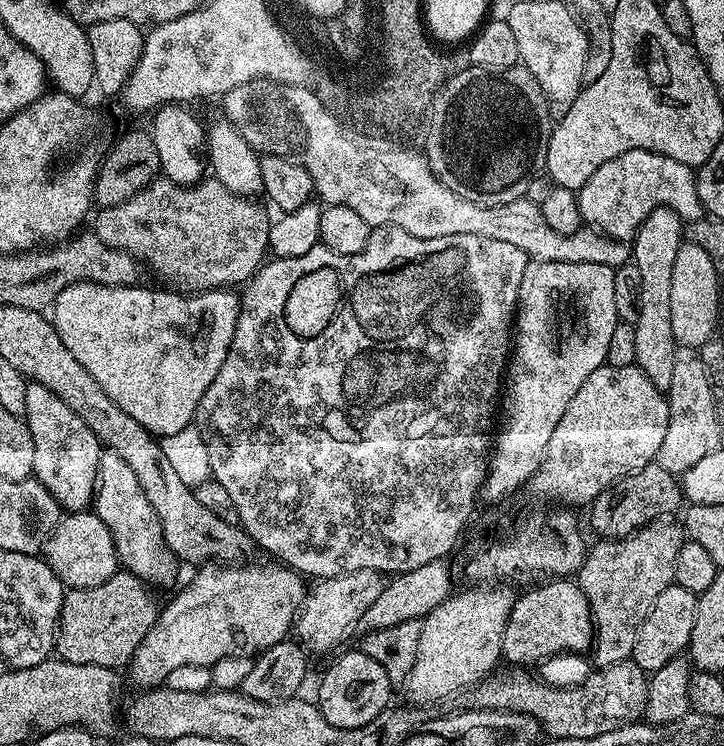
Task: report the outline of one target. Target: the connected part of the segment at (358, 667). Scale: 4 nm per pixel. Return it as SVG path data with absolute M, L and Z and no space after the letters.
M359 650L344 652L325 670L324 677L320 680L320 716L326 718L330 726L339 728L366 726L389 707L388 699L392 692L394 686L390 678L386 678L386 670L382 670L382 666L374 662L374 658Z

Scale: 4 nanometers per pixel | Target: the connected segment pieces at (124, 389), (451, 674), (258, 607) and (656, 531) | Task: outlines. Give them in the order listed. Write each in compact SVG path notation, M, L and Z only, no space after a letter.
M71 284L66 286L66 290L62 290L62 294L58 294L56 303L50 309L50 319L56 325L56 333L58 338L62 338L66 350L70 350L70 354L74 354L74 358L78 358L78 362L82 362L82 366L86 366L86 370L90 370L94 382L98 382L98 386L102 386L102 390L106 390L110 394L110 398L116 401L118 407L124 409L126 414L130 414L130 418L134 418L134 422L141 424L153 436L163 438L170 434L178 434L178 430L189 427L195 421L196 407L200 404L202 394L206 392L210 382L214 380L214 374L218 372L228 353L234 326L238 322L238 314L240 313L240 296L232 290L185 294L179 290L159 292L156 288L144 287L110 286L108 288L104 284Z
M472 586L469 592L457 591L443 600L433 612L424 617L418 638L418 658L414 658L414 670L410 670L406 681L408 696L416 704L427 700L448 700L452 695L463 693L497 671L496 663L501 663L502 634L510 618L514 592L508 586Z
M209 562L193 571L196 573L193 574L192 581L165 608L163 605L157 611L154 626L150 626L150 634L146 634L142 646L138 646L132 656L132 680L140 684L136 686L145 689L163 685L169 674L178 670L178 666L211 668L227 656L265 652L293 631L296 613L300 611L306 595L305 577L279 562L252 563L244 562L236 567L224 562Z
M661 518L648 524L645 528L639 528L633 536L626 536L623 540L601 539L587 549L584 565L578 573L580 589L586 594L592 611L592 626L594 639L590 649L591 659L597 669L606 666L620 664L629 659L634 650L634 642L638 638L638 630L650 614L650 606L654 606L658 594L669 588L674 582L674 566L678 562L678 550L682 550L686 539L686 533L675 519Z

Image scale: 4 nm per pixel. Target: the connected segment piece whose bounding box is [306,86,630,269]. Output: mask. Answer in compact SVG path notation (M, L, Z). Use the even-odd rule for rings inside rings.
M306 86L306 126L310 130L310 152L308 152L308 165L312 187L315 195L319 197L325 205L341 204L350 206L350 210L356 211L361 218L366 218L366 222L378 228L404 228L410 234L418 238L442 238L443 236L453 236L454 234L478 234L482 238L498 238L498 242L510 242L510 246L518 246L529 258L529 261L541 260L542 262L594 262L602 266L619 268L620 265L629 263L630 248L625 241L611 240L609 236L595 230L581 230L572 234L558 234L558 230L550 230L550 225L546 223L546 218L542 218L542 210L539 204L530 202L527 198L521 198L514 202L502 202L501 204L479 204L470 202L470 198L465 193L454 196L448 192L447 188L433 180L432 175L425 167L424 160L420 156L415 156L412 152L384 152L384 148L368 148L368 144L352 144L340 128L336 128L336 120L308 96L308 86ZM430 186L430 196L436 198L446 210L456 210L456 200L464 204L464 214L450 214L450 226L440 226L440 220L428 220L428 204L414 204L414 198L410 196L410 188L424 188Z

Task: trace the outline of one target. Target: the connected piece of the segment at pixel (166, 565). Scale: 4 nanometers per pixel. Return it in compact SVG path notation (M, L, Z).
M107 450L101 451L98 462L94 511L98 518L102 518L102 522L106 522L114 538L116 558L123 571L133 572L149 586L168 584L175 578L178 561L170 546L166 546L162 522L158 514L154 514L154 506L150 506L146 490L142 490L134 470L126 466L126 461Z

